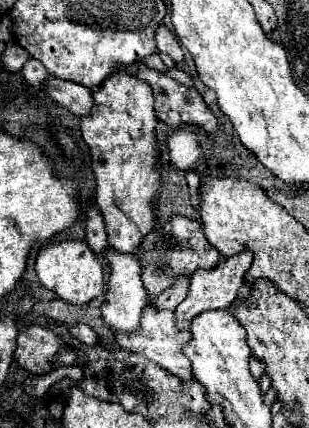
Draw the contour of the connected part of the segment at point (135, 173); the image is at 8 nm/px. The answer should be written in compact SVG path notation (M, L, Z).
M116 66L116 70L110 72L110 76L98 86L94 96L94 106L90 114L82 116L82 138L90 146L92 154L92 168L96 174L96 204L104 216L106 222L106 232L108 232L108 242L114 250L118 252L128 252L136 254L138 244L142 238L154 230L154 212L152 206L156 202L156 192L160 186L160 174L158 174L158 164L156 164L156 138L154 138L154 128L156 128L156 114L154 114L154 100L150 94L150 86L140 80L134 74L128 74L122 66Z

